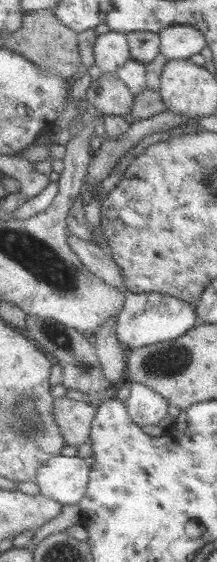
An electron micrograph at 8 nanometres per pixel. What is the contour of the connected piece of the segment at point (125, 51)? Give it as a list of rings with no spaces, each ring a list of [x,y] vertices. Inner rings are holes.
[[[111,31],[98,36],[95,45],[96,66],[104,73],[117,73],[132,59],[128,34]]]

